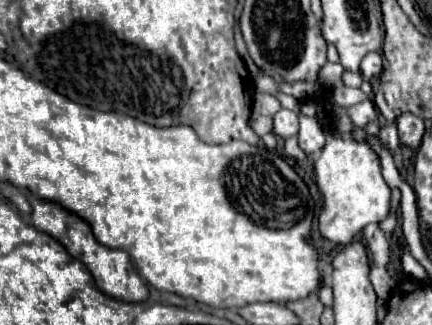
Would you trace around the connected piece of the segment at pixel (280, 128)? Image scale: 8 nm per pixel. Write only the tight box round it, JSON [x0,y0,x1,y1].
[274,108,298,138]

